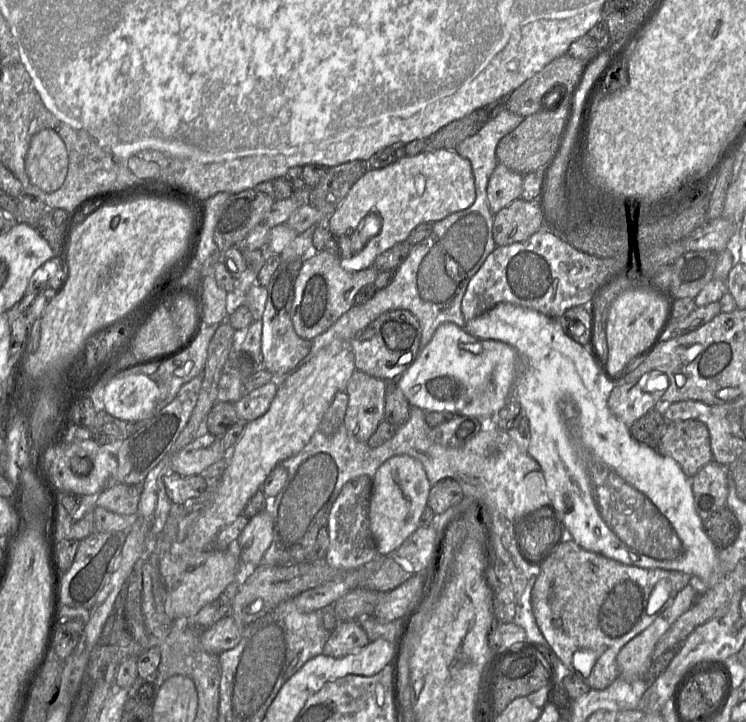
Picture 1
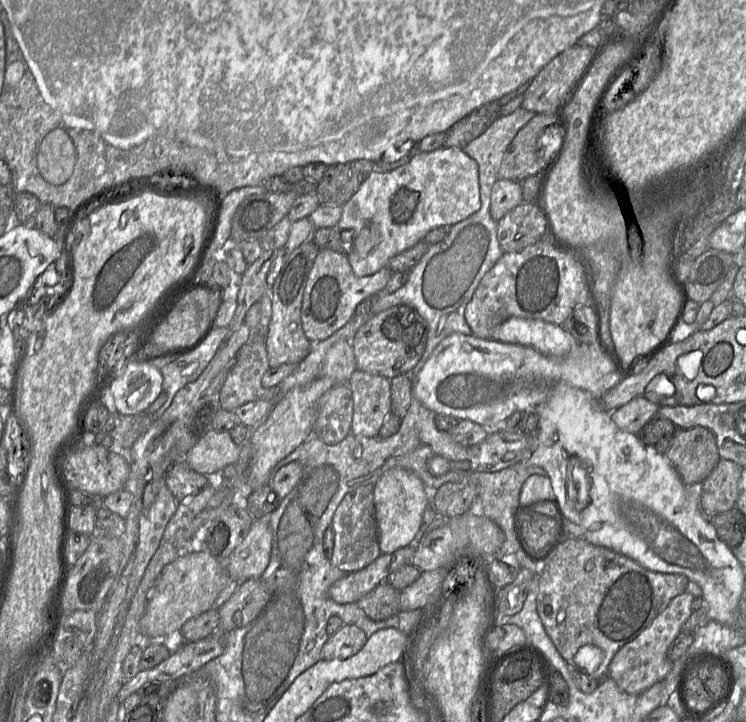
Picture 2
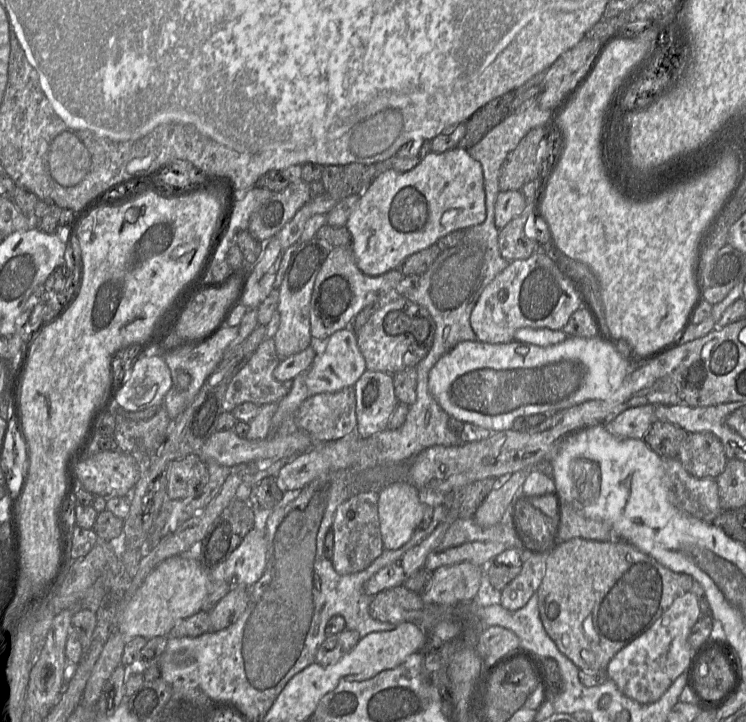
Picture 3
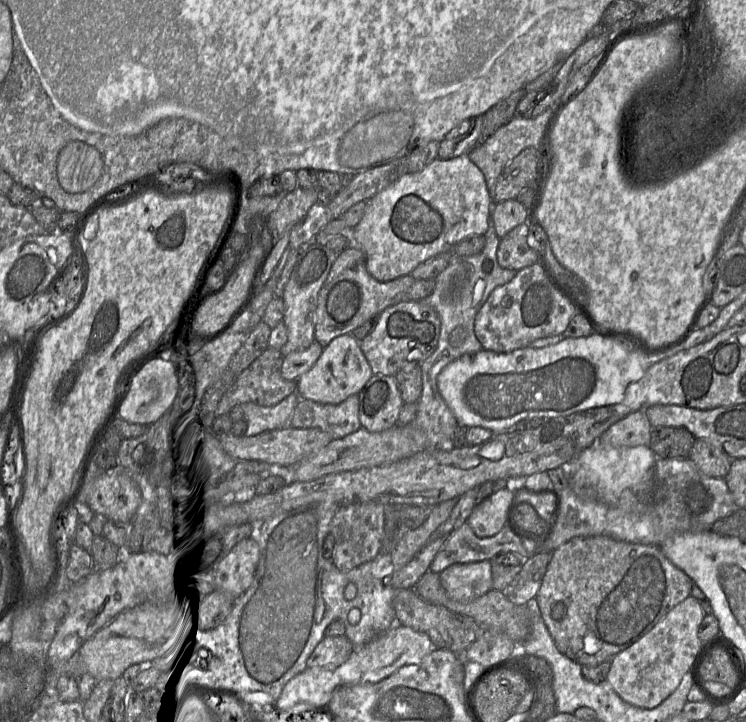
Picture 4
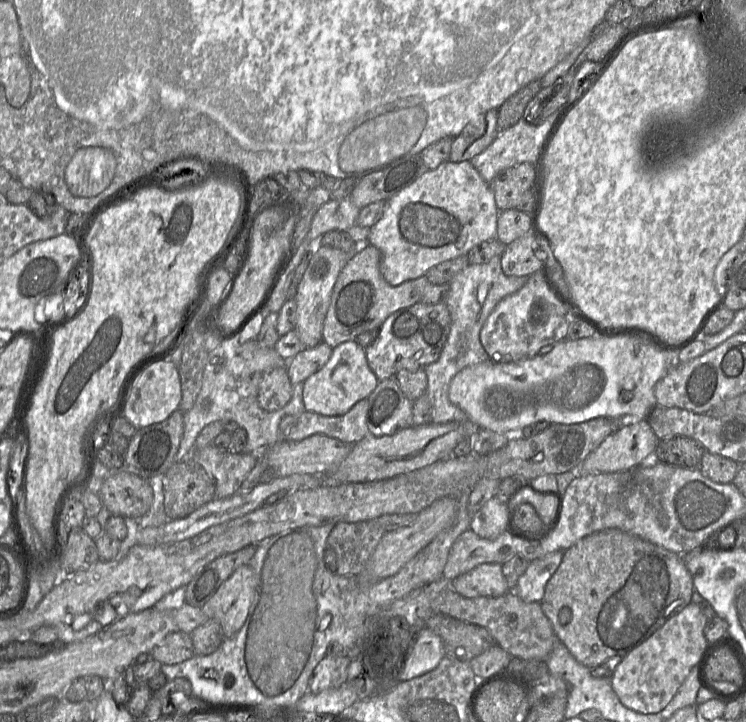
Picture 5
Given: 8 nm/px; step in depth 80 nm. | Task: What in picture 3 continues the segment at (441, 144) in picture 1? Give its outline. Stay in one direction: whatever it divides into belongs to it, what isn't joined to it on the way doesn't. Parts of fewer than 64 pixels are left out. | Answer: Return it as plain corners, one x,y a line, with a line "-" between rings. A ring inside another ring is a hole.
514,92
503,94
479,108
466,122
466,133
458,147
469,149
477,144
492,128
509,116

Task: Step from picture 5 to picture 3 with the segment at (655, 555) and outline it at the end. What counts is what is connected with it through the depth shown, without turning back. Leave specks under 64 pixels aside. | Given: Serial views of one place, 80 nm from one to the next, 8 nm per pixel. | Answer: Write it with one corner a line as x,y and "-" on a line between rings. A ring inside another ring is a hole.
573,538
560,542
548,551
545,561
545,572
536,593
538,595
538,610
543,627
554,641
559,651
570,659
580,670
598,672
606,670
608,663
623,647
649,629
679,597
690,592
694,579
684,573
674,572
660,564
651,556
637,549
631,543
620,541
593,541
583,538

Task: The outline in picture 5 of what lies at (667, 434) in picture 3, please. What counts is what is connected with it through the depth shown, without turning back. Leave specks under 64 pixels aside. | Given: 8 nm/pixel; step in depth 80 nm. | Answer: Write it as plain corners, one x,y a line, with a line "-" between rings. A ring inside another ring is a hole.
674,436
658,441
655,458
681,467
700,469
705,452
705,447
699,441
686,436

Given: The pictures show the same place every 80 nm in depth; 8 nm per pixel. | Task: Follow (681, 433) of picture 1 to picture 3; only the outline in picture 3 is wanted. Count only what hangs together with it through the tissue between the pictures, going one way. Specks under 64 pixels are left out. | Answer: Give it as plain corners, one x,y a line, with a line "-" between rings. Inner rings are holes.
710,432
688,433
677,457
696,478
717,478
728,461
721,441

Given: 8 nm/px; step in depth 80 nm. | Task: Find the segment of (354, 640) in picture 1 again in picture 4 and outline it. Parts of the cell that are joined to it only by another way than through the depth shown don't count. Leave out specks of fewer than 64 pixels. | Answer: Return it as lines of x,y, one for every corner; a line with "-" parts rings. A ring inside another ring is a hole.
346,636
325,637
308,660
308,667
336,669
352,655
354,646

